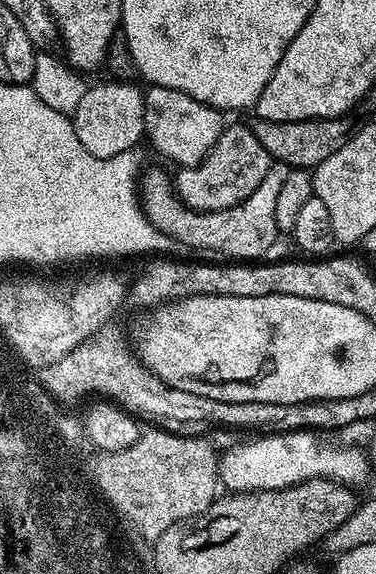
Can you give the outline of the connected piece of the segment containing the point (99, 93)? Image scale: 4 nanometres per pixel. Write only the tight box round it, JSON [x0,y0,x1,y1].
[72,80,145,159]

